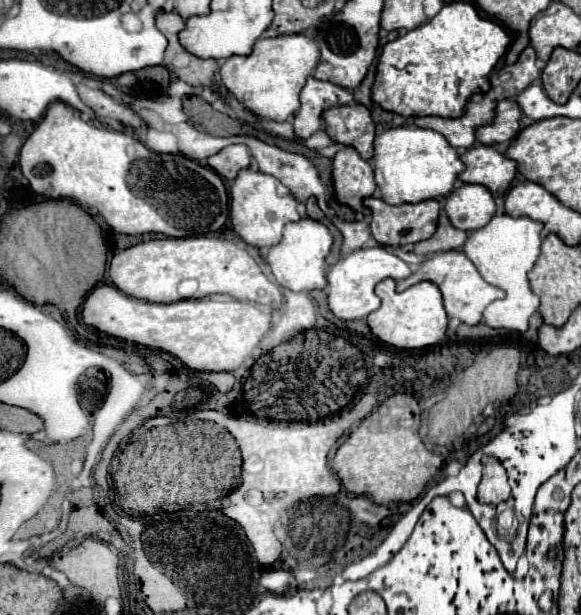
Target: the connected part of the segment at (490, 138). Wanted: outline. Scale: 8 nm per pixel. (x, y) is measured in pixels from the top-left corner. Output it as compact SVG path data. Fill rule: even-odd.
M502 99L496 103L496 117L492 119L492 125L480 125L480 129L476 129L476 139L484 145L508 143L520 131L520 117L522 111L516 101Z

